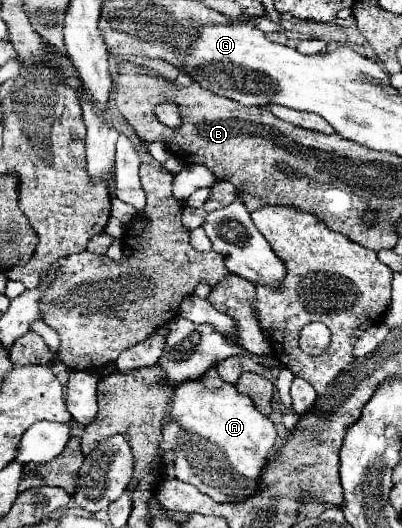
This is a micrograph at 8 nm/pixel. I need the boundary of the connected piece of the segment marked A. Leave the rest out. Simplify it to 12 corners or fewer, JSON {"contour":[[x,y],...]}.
{"contour":[[215,369],[175,387],[176,478],[245,501],[277,431]]}

